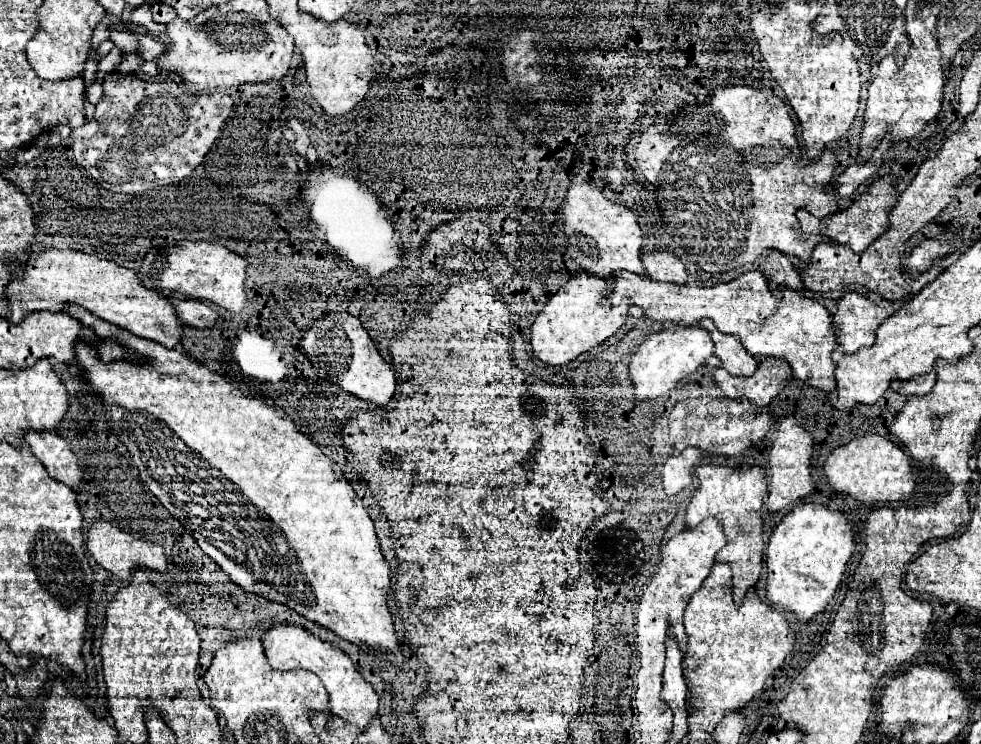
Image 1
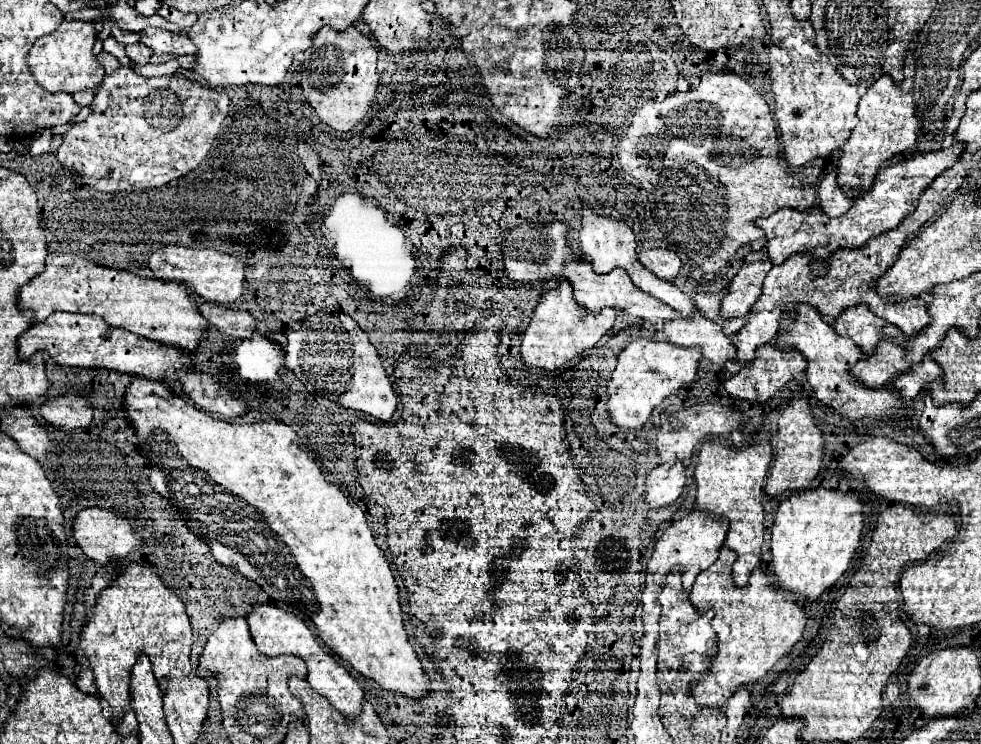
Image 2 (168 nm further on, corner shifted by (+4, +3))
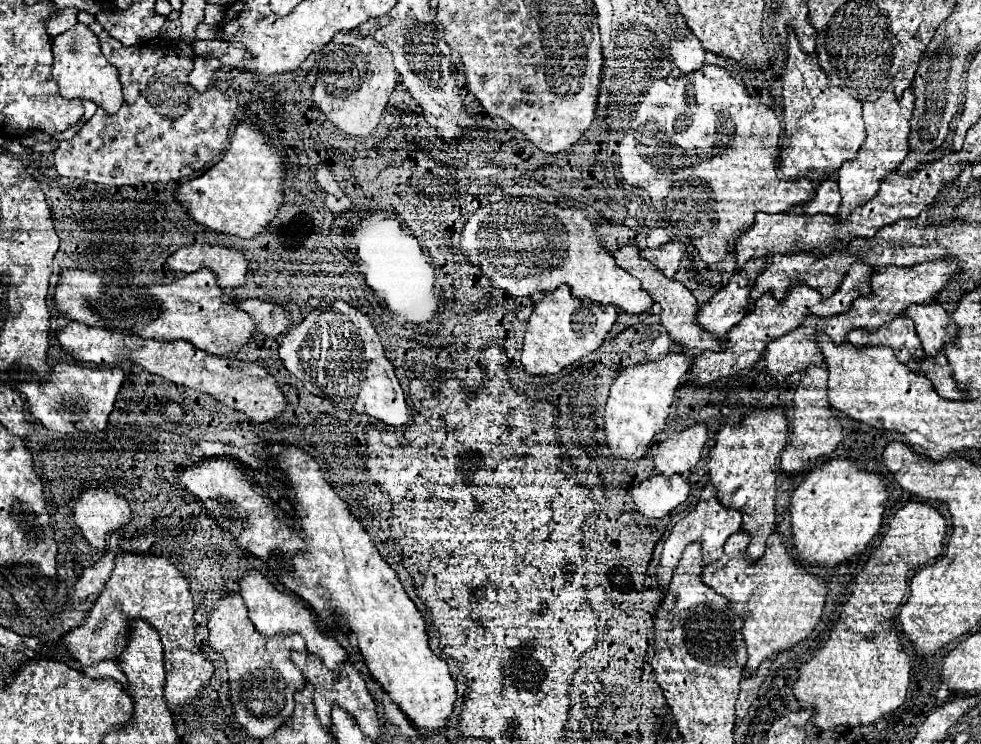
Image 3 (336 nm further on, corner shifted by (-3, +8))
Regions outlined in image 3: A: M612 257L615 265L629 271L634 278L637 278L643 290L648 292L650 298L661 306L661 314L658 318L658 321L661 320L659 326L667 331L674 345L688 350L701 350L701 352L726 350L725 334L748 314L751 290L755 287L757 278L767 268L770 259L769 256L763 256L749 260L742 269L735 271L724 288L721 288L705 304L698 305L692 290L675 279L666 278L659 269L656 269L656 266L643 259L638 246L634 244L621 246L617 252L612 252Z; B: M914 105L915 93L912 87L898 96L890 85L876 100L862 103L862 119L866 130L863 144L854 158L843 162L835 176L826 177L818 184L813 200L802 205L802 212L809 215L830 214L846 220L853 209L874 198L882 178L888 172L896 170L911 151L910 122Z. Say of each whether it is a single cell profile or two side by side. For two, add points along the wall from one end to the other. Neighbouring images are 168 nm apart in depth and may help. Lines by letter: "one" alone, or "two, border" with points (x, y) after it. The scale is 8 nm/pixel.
A: two, border (700, 305), (697, 312), (697, 322), (717, 337), (723, 339)
B: two, border (835, 176), (841, 197), (841, 207), (837, 212), (837, 217)

